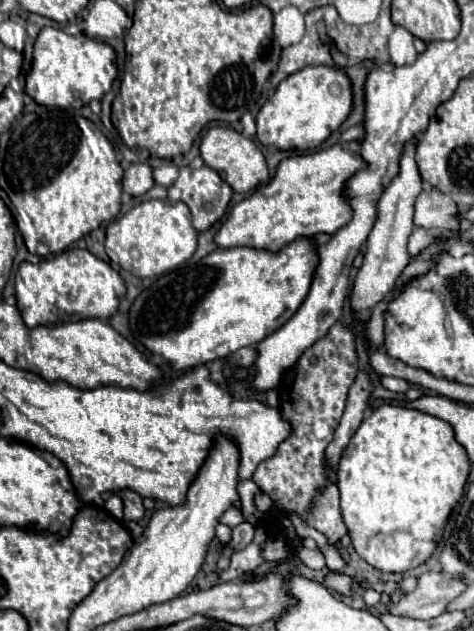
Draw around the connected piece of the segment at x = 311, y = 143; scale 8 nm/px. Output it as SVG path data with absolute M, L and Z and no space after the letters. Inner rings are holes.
M305 67L279 83L257 115L257 141L281 151L319 147L353 109L353 89L347 73L337 67Z

